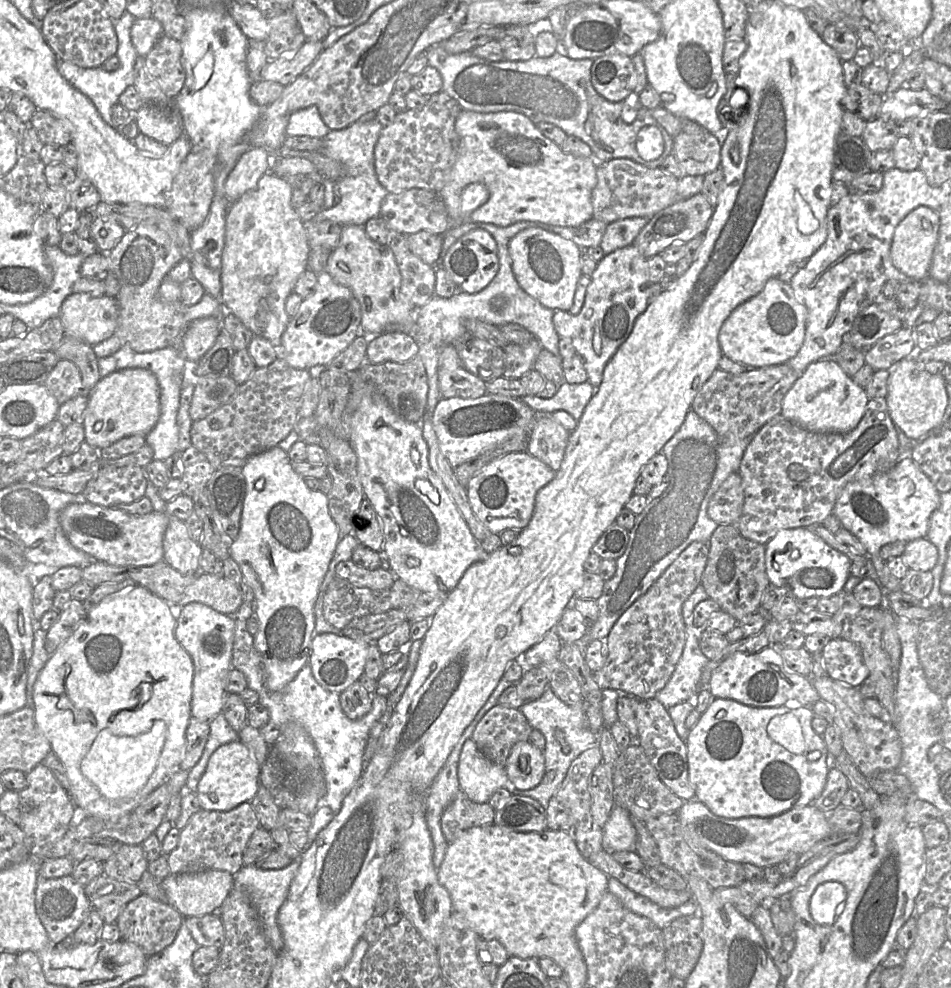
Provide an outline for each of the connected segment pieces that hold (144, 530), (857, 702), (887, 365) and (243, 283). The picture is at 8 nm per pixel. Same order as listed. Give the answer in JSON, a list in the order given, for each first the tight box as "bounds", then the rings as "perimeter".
[{"bounds":[59,502,169,566],"perimeter":[[[78,502],[61,511],[59,522],[71,544],[91,555],[94,561],[114,566],[152,566],[163,561],[163,539],[169,517],[154,510],[145,515],[130,515],[114,507]]]},{"bounds":[811,676,902,776],"perimeter":[[[829,676],[811,678],[811,681],[820,699],[834,707],[833,724],[839,731],[843,749],[859,771],[864,776],[870,776],[876,770],[896,770],[902,756],[898,732],[889,721],[875,718],[867,711],[858,687],[852,687]]]},{"bounds":[865,327,918,370],"perimeter":[[[902,327],[865,350],[865,362],[874,370],[890,370],[897,362],[912,357],[918,348],[914,340],[915,328]]]},{"bounds":[221,172,310,349],"perimeter":[[[266,172],[254,190],[244,193],[230,204],[226,215],[225,243],[222,251],[221,302],[224,309],[237,316],[253,335],[266,338],[277,349],[290,320],[285,310],[285,301],[294,292],[299,276],[307,270],[310,251],[303,222],[291,204],[292,190],[286,179]]]}]

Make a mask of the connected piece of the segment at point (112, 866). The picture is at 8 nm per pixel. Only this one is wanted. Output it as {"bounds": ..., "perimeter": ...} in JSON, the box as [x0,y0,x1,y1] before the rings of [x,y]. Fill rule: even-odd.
{"bounds":[104,844,148,884],"perimeter":[[[122,844],[105,862],[104,874],[120,882],[138,884],[148,865],[142,845]]]}

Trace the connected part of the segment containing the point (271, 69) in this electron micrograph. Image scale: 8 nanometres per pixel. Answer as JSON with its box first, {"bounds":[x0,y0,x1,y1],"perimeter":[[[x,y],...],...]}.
{"bounds":[260,41,322,87],"perimeter":[[[305,41],[293,53],[268,61],[260,73],[260,78],[285,87],[302,74],[322,50],[322,41]]]}

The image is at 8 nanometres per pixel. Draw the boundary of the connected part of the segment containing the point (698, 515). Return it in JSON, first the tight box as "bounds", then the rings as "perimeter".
{"bounds":[575,409,751,650],"perimeter":[[[690,409],[678,431],[666,442],[661,452],[668,461],[669,484],[657,498],[648,502],[644,510],[636,515],[635,523],[629,531],[629,541],[625,552],[616,559],[615,574],[605,581],[602,595],[596,600],[599,608],[597,620],[589,624],[586,634],[575,642],[584,650],[593,640],[606,639],[619,617],[632,603],[654,584],[669,565],[692,542],[708,544],[714,530],[719,525],[707,514],[708,503],[721,484],[732,473],[738,473],[741,460],[751,439],[736,441],[734,445],[722,445],[714,429],[696,412]]]}

